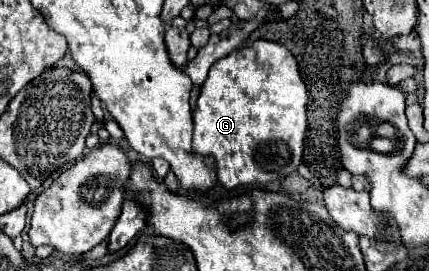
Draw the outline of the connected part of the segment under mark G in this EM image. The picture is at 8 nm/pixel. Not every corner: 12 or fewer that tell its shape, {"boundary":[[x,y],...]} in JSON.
{"boundary":[[283,45],[214,63],[192,151],[226,189],[302,163],[308,91]]}

